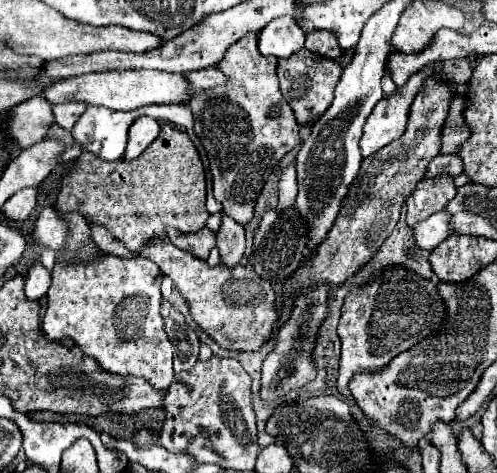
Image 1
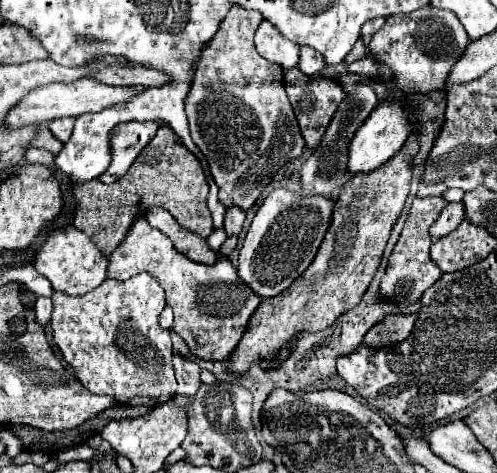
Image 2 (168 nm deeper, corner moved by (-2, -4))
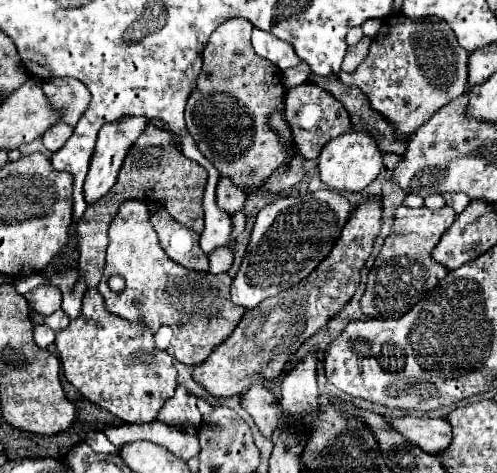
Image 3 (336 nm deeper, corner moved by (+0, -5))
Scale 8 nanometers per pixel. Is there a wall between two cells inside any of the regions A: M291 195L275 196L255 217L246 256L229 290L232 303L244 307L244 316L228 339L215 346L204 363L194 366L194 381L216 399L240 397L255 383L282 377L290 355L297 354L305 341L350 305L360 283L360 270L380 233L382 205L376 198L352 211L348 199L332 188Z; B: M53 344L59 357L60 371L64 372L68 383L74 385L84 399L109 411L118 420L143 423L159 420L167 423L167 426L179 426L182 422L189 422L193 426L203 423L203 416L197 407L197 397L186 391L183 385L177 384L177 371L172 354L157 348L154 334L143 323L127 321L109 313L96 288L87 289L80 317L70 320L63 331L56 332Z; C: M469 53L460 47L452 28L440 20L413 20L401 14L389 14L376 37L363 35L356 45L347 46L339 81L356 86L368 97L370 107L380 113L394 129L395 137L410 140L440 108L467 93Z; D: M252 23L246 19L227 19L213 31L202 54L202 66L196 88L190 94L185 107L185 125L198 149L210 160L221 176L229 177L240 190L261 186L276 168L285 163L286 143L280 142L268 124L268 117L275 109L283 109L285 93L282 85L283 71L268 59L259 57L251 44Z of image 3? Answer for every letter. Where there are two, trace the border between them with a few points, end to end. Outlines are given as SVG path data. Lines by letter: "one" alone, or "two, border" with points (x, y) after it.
A: two, border (353, 211), (328, 254), (308, 276), (294, 286), (267, 297), (258, 306), (245, 310)
B: two, border (177, 384), (172, 396), (160, 408), (156, 415), (157, 419)
C: two, border (373, 38), (369, 44), (367, 54), (355, 70), (350, 73), (341, 72)
D: one

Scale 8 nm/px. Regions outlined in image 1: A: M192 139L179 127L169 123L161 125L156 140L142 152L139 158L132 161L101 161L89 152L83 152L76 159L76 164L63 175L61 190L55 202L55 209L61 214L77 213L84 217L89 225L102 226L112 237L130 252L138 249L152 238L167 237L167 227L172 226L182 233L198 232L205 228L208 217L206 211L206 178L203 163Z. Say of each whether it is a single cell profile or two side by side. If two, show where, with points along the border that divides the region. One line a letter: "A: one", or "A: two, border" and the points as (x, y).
A: one

